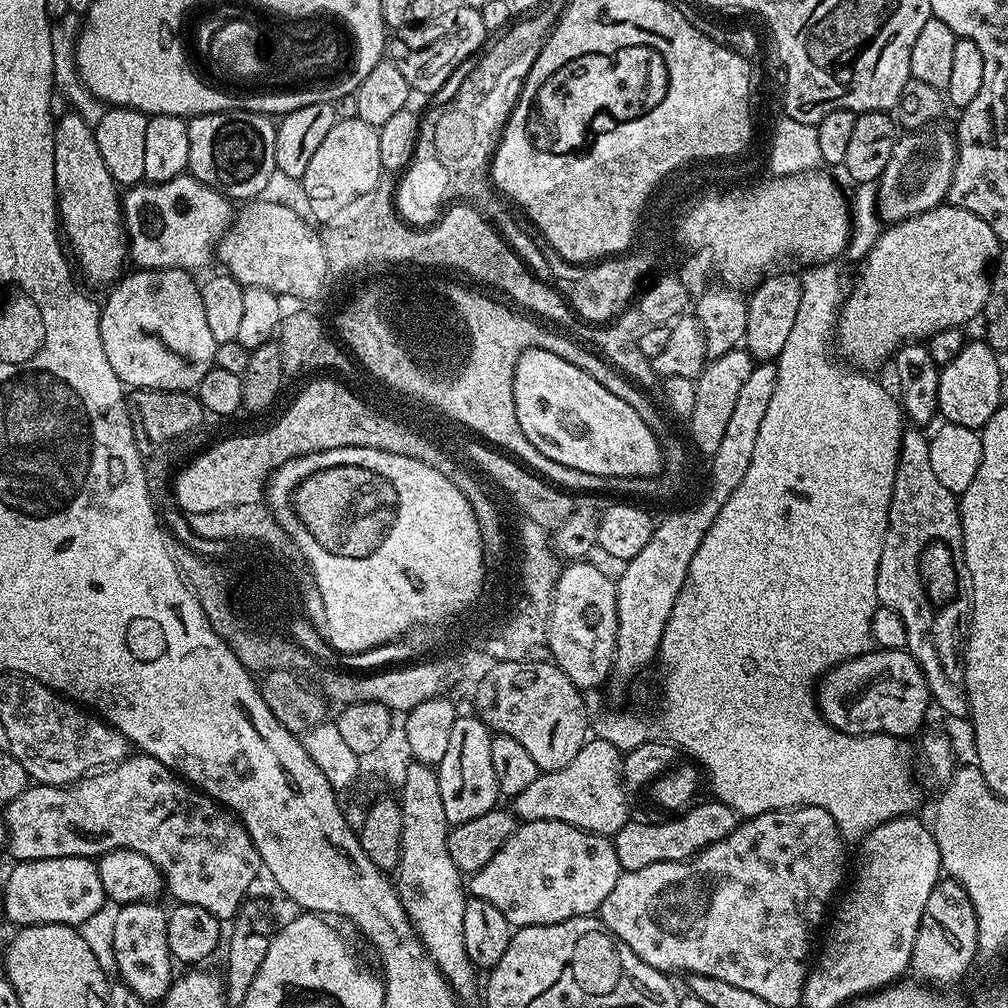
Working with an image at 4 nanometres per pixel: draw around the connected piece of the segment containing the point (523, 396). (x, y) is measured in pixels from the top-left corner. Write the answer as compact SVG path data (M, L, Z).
M531 348L516 359L514 410L520 432L546 458L562 462L562 466L599 476L652 478L659 473L660 444L637 411L590 378L586 370L570 366L550 350Z

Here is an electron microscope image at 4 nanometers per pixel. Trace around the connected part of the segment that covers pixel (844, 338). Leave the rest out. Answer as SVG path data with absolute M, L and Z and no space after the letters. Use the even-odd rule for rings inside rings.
M950 203L926 210L909 220L889 224L881 231L878 242L870 254L859 265L860 277L856 285L851 285L840 306L840 316L836 319L834 348L853 369L872 370L889 363L890 357L903 344L924 342L938 330L950 330L968 326L972 319L979 317L986 306L990 283L990 265L996 260L998 241L994 230L970 214Z

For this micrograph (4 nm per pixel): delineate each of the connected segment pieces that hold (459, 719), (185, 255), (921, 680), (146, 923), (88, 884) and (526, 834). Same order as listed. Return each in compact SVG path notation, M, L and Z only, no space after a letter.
M475 714L457 715L450 730L450 743L442 762L436 768L438 791L442 793L442 806L446 810L449 825L470 822L470 818L482 818L482 814L497 807L501 799L498 778L494 778L494 766L490 759L490 742L493 733Z
M185 174L170 182L141 182L122 196L128 256L137 269L183 268L197 270L213 263L215 247L231 227L234 204L218 190Z
M876 648L843 660L825 672L818 684L818 703L820 715L839 732L851 736L909 738L925 727L924 715L928 704L930 708L930 697L926 678L907 650Z
M156 902L123 905L112 924L112 952L116 955L119 979L145 1002L161 1000L174 979L174 961L166 942L168 912L158 905Z
M71 856L70 858L46 858L45 860L22 860L11 865L12 873L8 876L8 881L4 884L4 912L8 915L8 920L15 926L27 926L29 924L71 924L73 926L84 926L91 916L96 916L100 912L100 907L106 904L106 897L102 890L102 878L98 876L98 863L95 859L87 856Z
M525 820L482 870L471 873L470 892L475 899L498 906L506 922L516 928L557 924L575 916L599 913L621 871L609 837L566 822Z

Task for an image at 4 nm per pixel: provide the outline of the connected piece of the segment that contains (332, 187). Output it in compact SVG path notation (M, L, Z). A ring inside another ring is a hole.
M359 118L337 119L330 134L318 145L314 158L310 158L310 166L306 166L302 181L304 196L320 222L331 222L342 206L374 190L383 172L382 158L378 155L378 130Z

